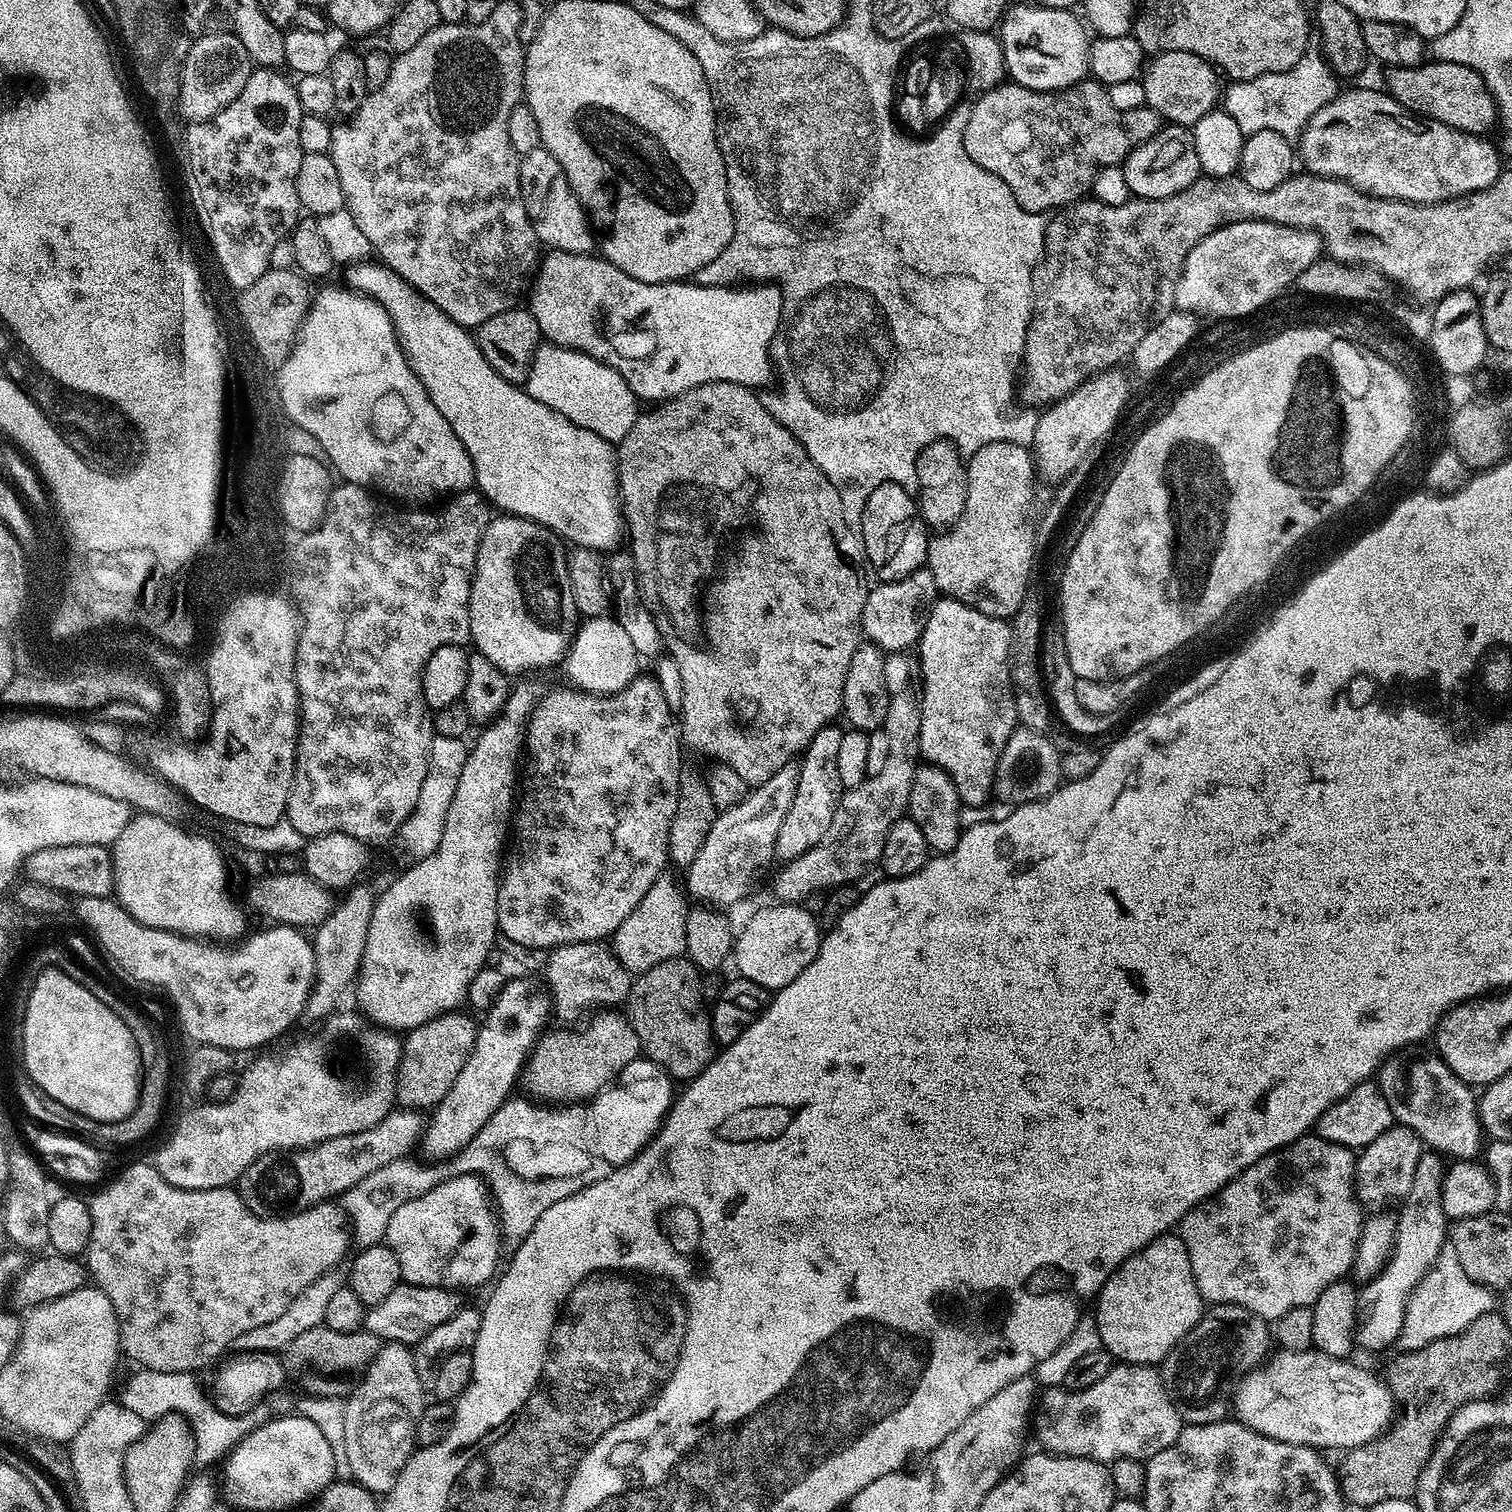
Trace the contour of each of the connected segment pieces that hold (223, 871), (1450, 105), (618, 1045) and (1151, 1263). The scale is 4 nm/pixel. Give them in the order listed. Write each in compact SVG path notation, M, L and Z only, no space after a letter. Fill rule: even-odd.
M149 814L131 817L110 848L115 899L134 919L151 928L177 932L179 936L215 938L220 942L239 941L245 935L244 912L228 893L228 868L224 865L219 846L210 837L187 832L180 826L177 821L166 817Z
M1433 59L1413 68L1393 68L1387 74L1387 91L1413 116L1442 122L1454 130L1469 132L1471 136L1483 137L1494 128L1498 118L1496 104L1484 85L1484 79L1470 70L1470 66Z
M602 1010L596 1015L590 1029L580 1032L568 1030L545 1031L536 1041L529 1057L522 1068L522 1084L525 1084L527 1095L546 1104L573 1104L590 1100L597 1093L609 1087L622 1069L637 1059L641 1053L640 1039L634 1033L633 1026L627 1017L614 1014L612 1010Z
M1179 1234L1159 1236L1131 1258L1124 1260L1122 1266L1118 1266L1118 1270L1114 1270L1114 1274L1110 1274L1110 1278L1100 1287L1095 1304L1094 1315L1103 1351L1125 1364L1149 1366L1159 1365L1166 1354L1170 1354L1170 1350L1199 1322L1206 1308L1194 1282L1194 1270L1190 1270L1190 1254L1186 1254L1186 1246Z

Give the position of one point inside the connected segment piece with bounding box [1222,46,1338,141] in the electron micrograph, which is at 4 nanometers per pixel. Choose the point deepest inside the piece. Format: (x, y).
(1284, 102)

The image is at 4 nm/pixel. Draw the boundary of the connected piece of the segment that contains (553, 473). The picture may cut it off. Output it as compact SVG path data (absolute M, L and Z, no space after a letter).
M366 263L347 265L347 287L376 300L392 319L396 340L408 359L408 367L414 370L426 394L430 394L430 402L438 406L442 418L450 422L450 430L458 434L462 446L470 454L476 475L474 484L484 499L495 507L497 504L501 513L537 520L557 532L569 545L597 550L614 547L620 540L620 530L622 534L622 509L613 445L598 434L562 418L562 414L550 410L550 406L542 406L542 402L535 400L523 387L502 378L483 356L477 337L467 327L452 321L434 306L434 302L427 300L421 292L415 292L385 264Z

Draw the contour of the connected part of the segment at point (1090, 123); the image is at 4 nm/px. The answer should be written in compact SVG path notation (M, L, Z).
M1091 78L1058 92L1039 92L1015 82L1001 82L997 88L981 92L975 98L976 105L971 105L964 131L966 154L978 166L1002 178L1010 186L1018 206L1028 212L1048 214L1087 197L1100 168L1123 165L1134 149L1158 135L1162 127L1161 118L1153 108L1118 110L1110 103L1107 87Z

